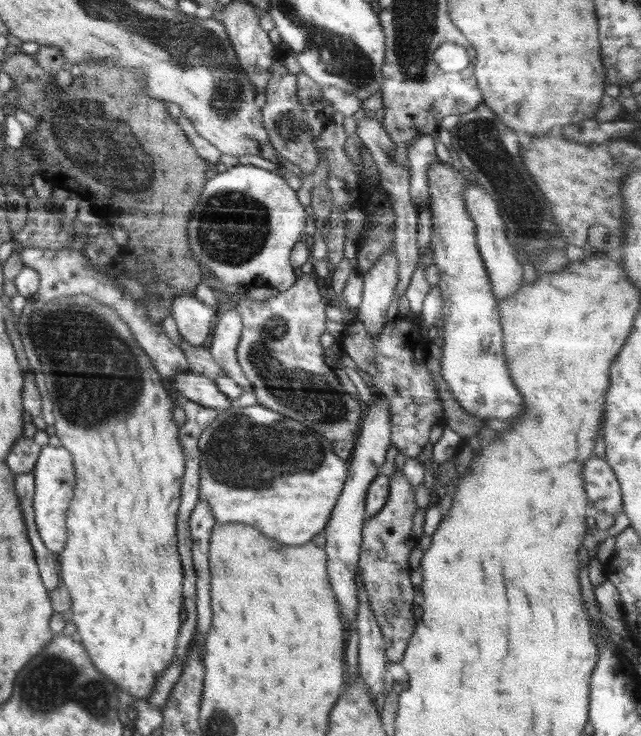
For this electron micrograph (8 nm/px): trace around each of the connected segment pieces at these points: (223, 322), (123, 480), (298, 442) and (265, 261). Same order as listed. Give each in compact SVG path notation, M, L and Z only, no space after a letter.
M236 309L228 310L218 318L214 328L210 354L223 368L226 375L230 376L244 391L252 391L252 383L246 378L237 359L237 344L243 329L242 320Z
M75 294L46 303L41 310L38 310L32 317L30 314L28 318L30 320L28 321L29 335L39 356L47 391L52 401L55 434L61 440L62 447L66 447L70 452L77 480L74 496L71 498L67 512L67 541L64 550L57 554L62 585L66 584L65 587L72 594L74 612L70 614L70 620L80 626L76 628L76 632L80 634L80 640L84 640L82 646L92 658L94 668L106 674L106 678L112 680L112 683L126 694L147 700L150 697L150 691L156 685L156 679L172 662L176 641L183 624L180 619L180 610L183 606L183 568L180 564L176 536L185 462L182 447L178 442L179 426L172 418L174 400L170 399L170 394L163 385L164 379L156 372L152 359L142 350L132 331L118 317L118 313L113 308L90 298L87 294Z
M260 405L224 409L202 431L200 449L199 500L207 500L215 524L242 523L257 528L264 536L285 544L310 543L328 522L349 473L348 461L338 459L329 440L301 422Z
M253 165L233 166L222 174L206 181L202 196L196 203L188 221L188 242L194 258L206 270L208 275L215 275L224 286L240 284L245 288L272 286L285 291L297 279L291 265L292 250L301 240L305 230L307 214L300 204L297 192L290 188L285 179L272 171Z

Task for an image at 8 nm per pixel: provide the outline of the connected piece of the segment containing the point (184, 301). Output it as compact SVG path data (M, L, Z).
M181 292L173 298L170 312L183 340L192 346L202 347L216 309L196 299L194 294Z

